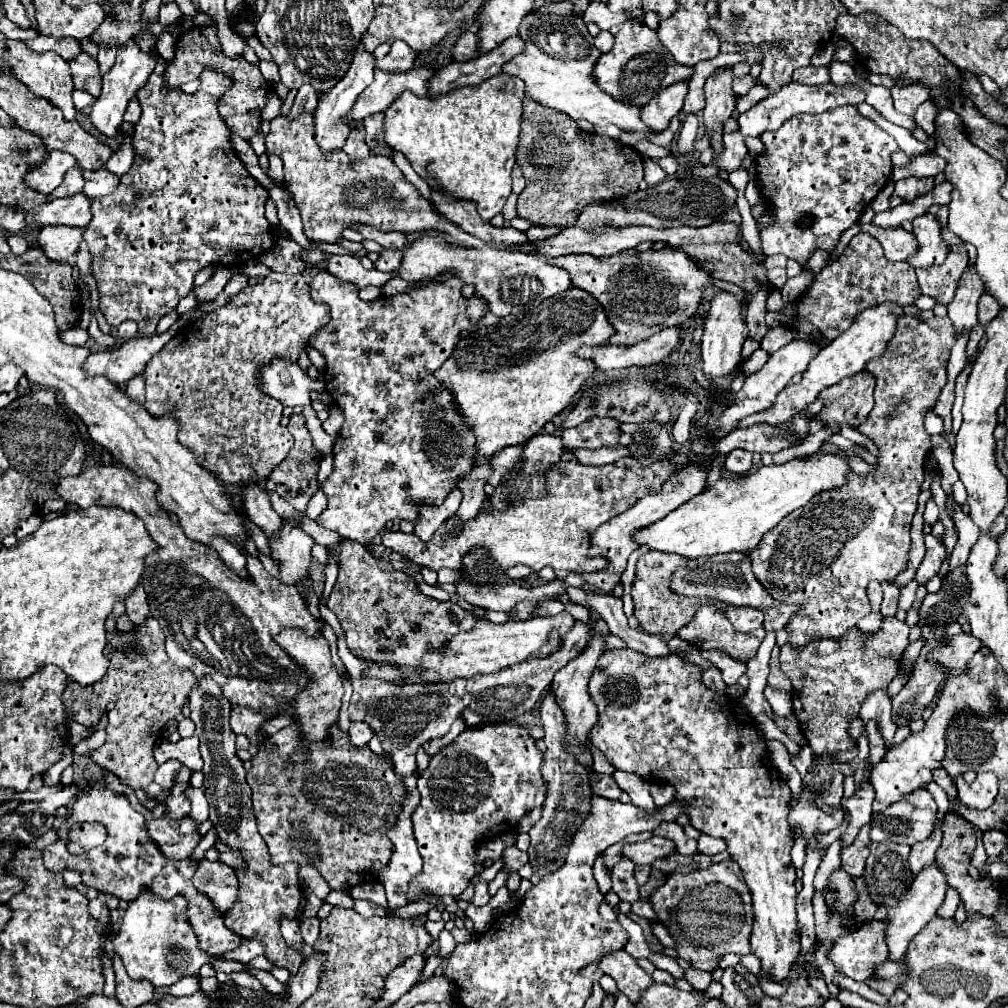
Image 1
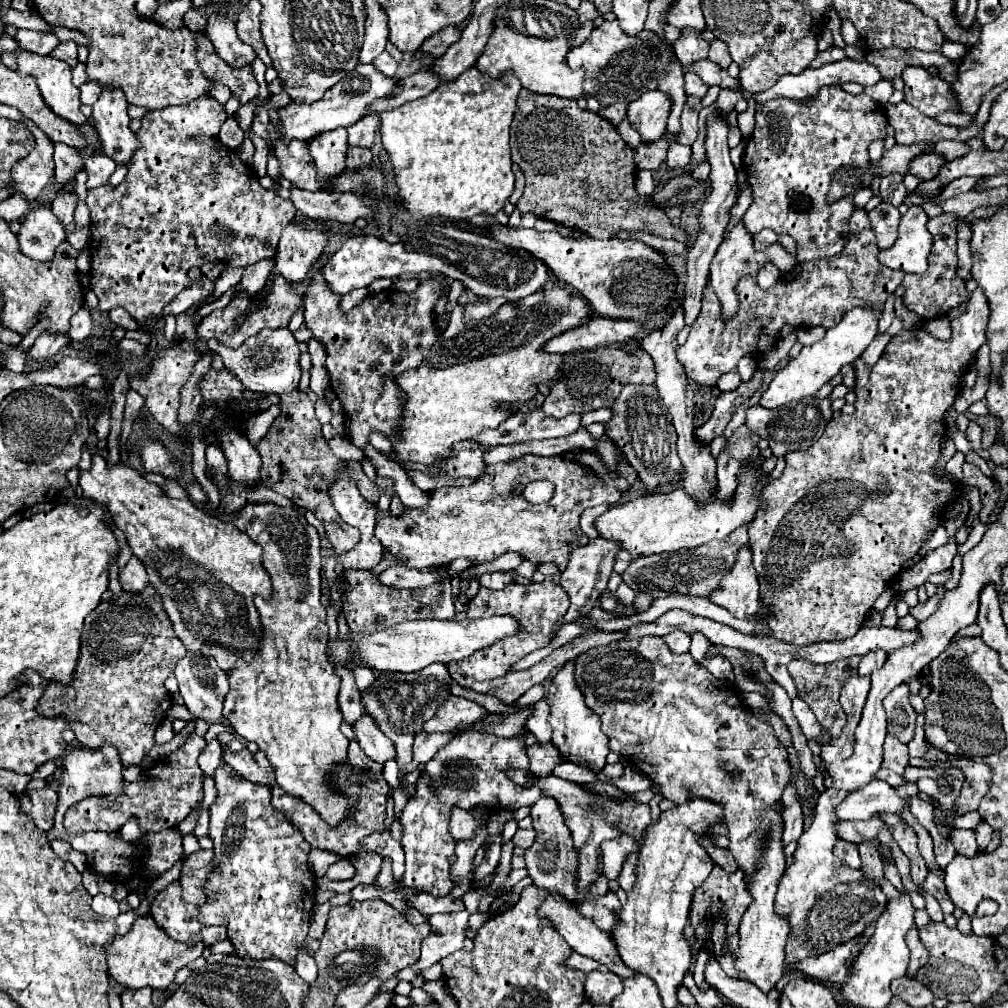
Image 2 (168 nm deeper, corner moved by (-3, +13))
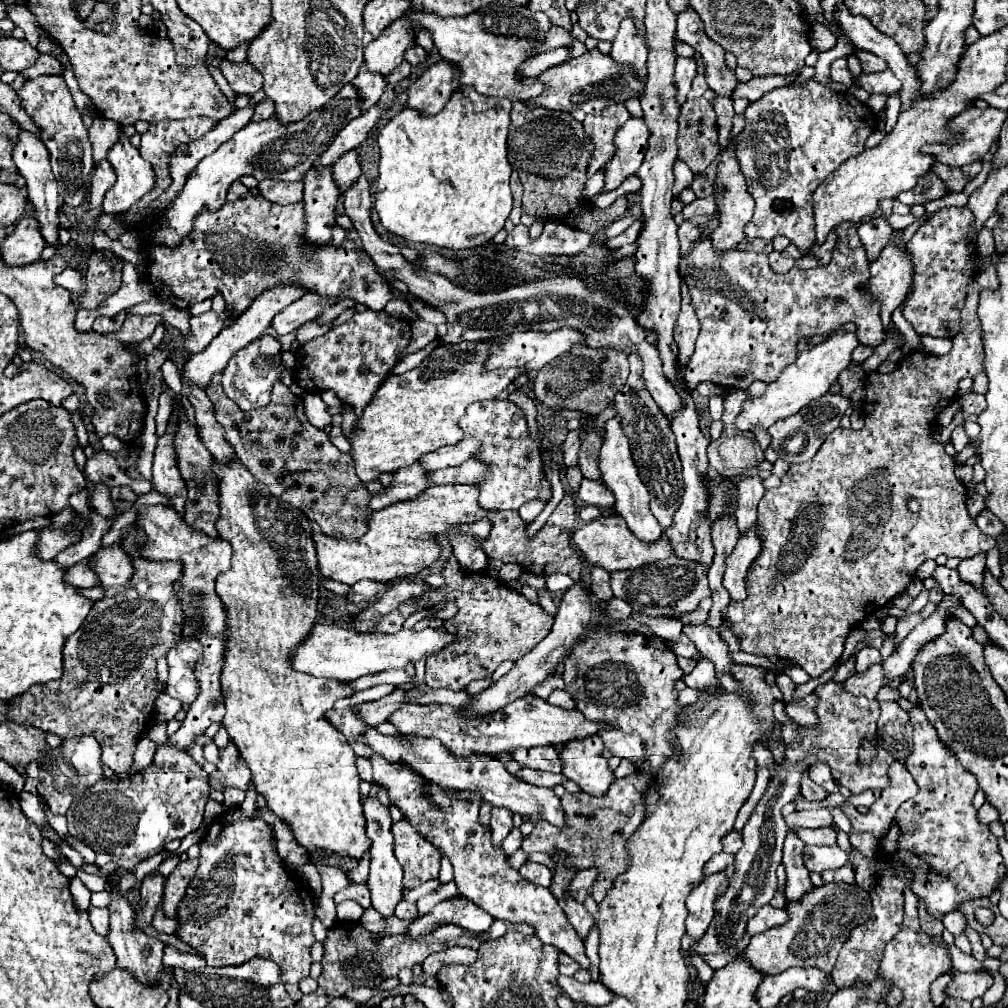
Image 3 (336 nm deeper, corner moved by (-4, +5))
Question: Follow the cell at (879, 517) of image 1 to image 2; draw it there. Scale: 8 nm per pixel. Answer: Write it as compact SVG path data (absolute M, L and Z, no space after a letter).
M977 288L970 295L967 312L951 322L951 338L949 340L945 340L945 342L937 340L923 326L919 326L913 330L901 330L897 336L893 336L891 342L885 346L877 364L869 366L863 362L863 358L855 360L853 368L855 368L855 374L859 380L859 388L855 392L857 394L855 414L845 416L845 418L833 418L831 424L827 424L823 436L809 450L785 454L785 460L787 460L785 472L781 474L781 478L775 480L775 484L771 484L771 488L767 488L767 512L759 512L759 516L749 526L749 546L753 552L753 566L757 570L759 584L761 584L761 602L771 604L771 616L769 616L767 624L771 626L771 632L777 640L791 642L797 646L807 646L813 642L847 640L847 638L855 636L863 624L863 616L873 608L873 604L875 604L877 596L883 592L885 584L889 584L903 570L903 562L911 560L917 554L917 550L923 546L923 542L927 542L931 538L933 530L939 526L931 516L933 510L943 508L959 498L961 486L955 484L950 478L935 476L933 468L941 458L941 440L943 440L945 428L947 428L945 426L945 410L951 408L951 404L959 392L959 388L957 388L959 378L967 372L971 358L975 356L979 346L985 342L987 320L989 320L987 296L981 288Z

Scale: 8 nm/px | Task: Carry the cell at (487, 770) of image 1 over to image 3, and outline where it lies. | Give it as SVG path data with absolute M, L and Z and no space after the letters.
M406 820L392 824L394 854L404 870L404 888L412 890L428 880L438 878L440 852L432 848Z

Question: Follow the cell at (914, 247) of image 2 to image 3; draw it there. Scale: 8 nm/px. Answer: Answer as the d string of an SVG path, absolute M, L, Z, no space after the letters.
M898 232L896 242L888 244L880 258L870 264L870 280L864 284L864 292L872 300L880 300L882 330L890 326L892 310L904 302L912 284L912 260L908 260L906 250L896 246L900 240L902 232Z

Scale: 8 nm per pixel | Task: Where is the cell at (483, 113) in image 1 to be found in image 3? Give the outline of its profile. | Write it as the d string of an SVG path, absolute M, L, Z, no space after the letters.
M458 88L436 116L420 116L410 108L394 116L378 136L380 166L374 208L380 224L390 234L404 240L450 248L454 252L476 248L492 240L494 234L504 228L512 210L512 166L506 160L510 108L512 102L508 98L486 98L474 92L474 88Z

